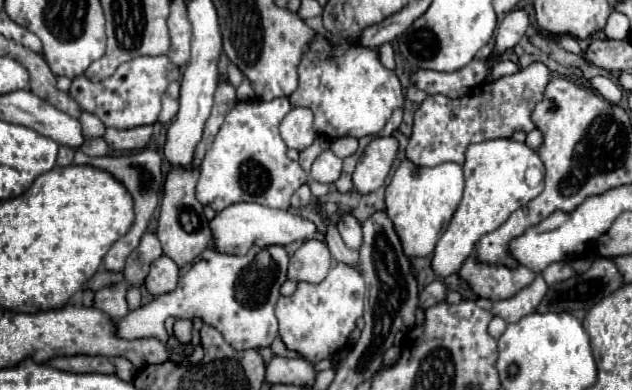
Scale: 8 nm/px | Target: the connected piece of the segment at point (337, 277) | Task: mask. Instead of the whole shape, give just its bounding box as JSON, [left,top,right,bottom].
[275,263,365,363]

